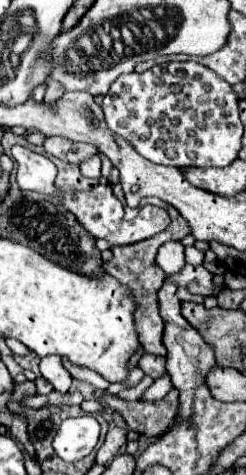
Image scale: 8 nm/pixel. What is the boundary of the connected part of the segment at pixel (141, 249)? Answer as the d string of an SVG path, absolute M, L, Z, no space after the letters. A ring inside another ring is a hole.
M152 199L152 201L142 201L142 203L152 203L152 205L158 205L162 209L168 209L170 213L170 225L158 233L156 237L152 239L146 239L146 241L140 241L140 243L134 243L134 245L124 245L124 247L114 247L112 253L114 253L114 259L112 261L106 261L104 263L104 269L108 275L116 277L122 285L128 285L134 293L134 301L136 301L136 311L134 311L134 321L136 321L136 329L138 329L138 339L144 347L146 353L152 353L152 355L162 355L166 357L166 347L162 343L162 335L164 335L164 321L160 317L160 305L158 305L158 289L162 287L164 283L164 277L166 273L156 265L156 253L160 249L160 245L164 241L180 241L182 237L186 237L190 233L190 227L188 223L180 217L178 211L172 209L172 205L164 203L164 201L158 201L158 199Z

